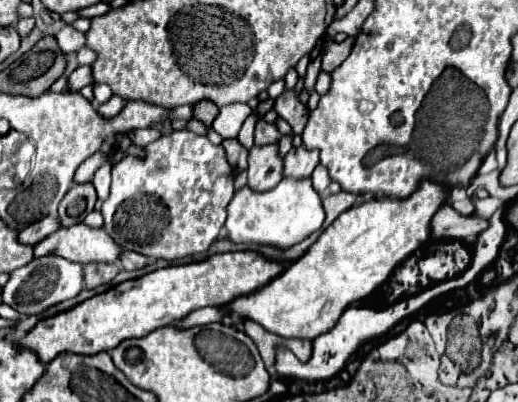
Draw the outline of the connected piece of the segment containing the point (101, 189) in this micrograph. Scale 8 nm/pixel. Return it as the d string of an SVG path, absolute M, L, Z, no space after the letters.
M104 163L104 165L96 171L96 175L94 175L94 187L96 187L96 191L100 193L100 201L106 199L106 193L108 193L108 189L110 189L110 169L112 169L112 165L110 165L110 163Z

